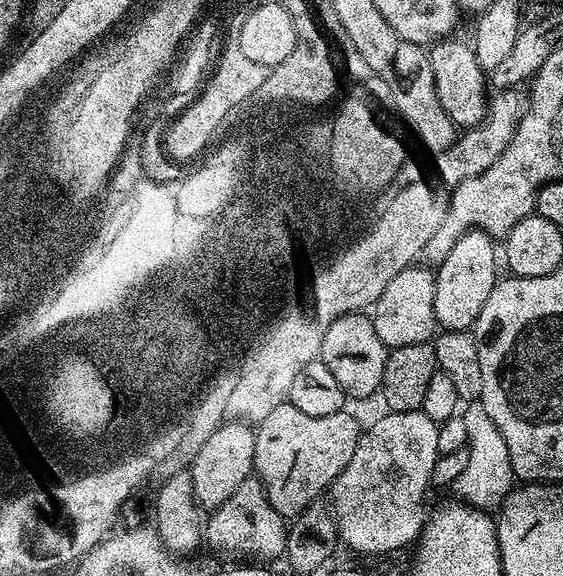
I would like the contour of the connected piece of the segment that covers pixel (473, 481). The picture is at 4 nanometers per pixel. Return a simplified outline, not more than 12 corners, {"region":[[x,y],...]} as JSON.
{"region":[[466,403],[469,468],[454,497],[491,512],[517,482],[505,436]]}

